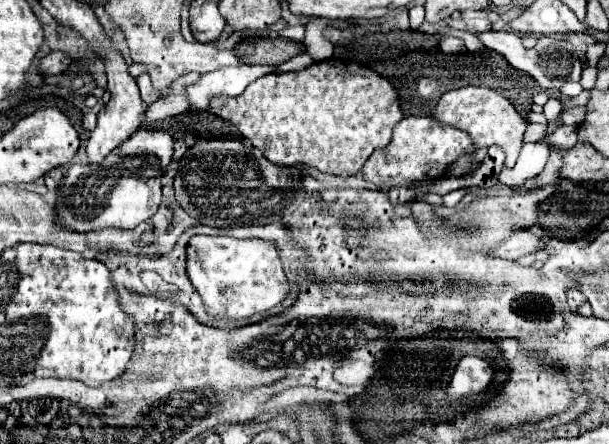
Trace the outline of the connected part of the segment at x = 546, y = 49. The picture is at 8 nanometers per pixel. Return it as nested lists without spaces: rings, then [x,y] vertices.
[[[489,30],[489,32],[481,32],[479,38],[481,38],[481,42],[483,42],[489,50],[495,50],[495,52],[503,54],[503,56],[507,58],[507,62],[509,62],[513,68],[517,68],[517,70],[521,70],[521,72],[533,76],[535,82],[537,82],[543,90],[549,88],[549,90],[559,92],[561,86],[563,86],[567,80],[578,82],[581,78],[583,64],[581,64],[579,56],[577,56],[577,50],[573,48],[573,44],[571,44],[569,40],[565,40],[565,38],[541,36],[539,42],[535,44],[535,48],[525,48],[523,42],[521,42],[521,38],[519,38],[519,34],[515,34],[515,32],[493,32],[493,30]]]

